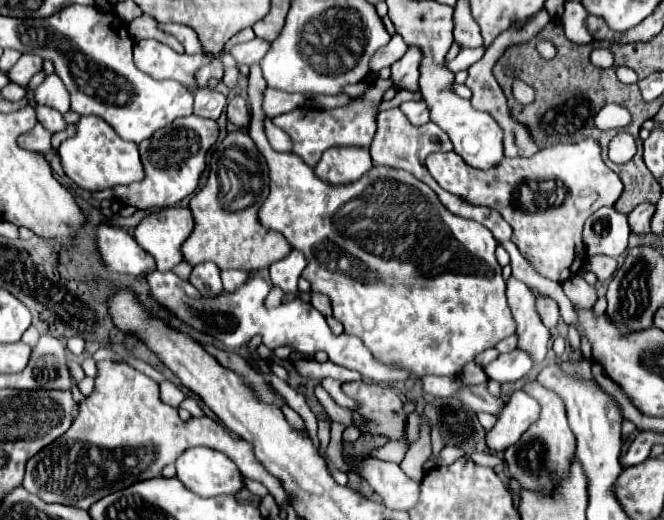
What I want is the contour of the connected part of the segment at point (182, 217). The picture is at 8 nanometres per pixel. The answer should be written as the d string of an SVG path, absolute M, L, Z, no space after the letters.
M165 207L135 227L137 243L153 255L159 271L171 271L183 261L181 245L195 227L189 207Z

